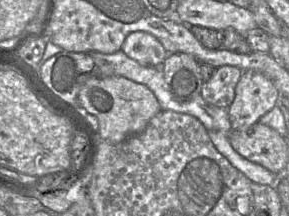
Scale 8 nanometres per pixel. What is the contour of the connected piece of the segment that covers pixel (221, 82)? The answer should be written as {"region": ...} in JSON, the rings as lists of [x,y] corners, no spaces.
{"region":[[[235,66],[216,68],[211,79],[202,84],[201,96],[212,106],[229,108],[235,98],[235,88],[243,71]]]}

